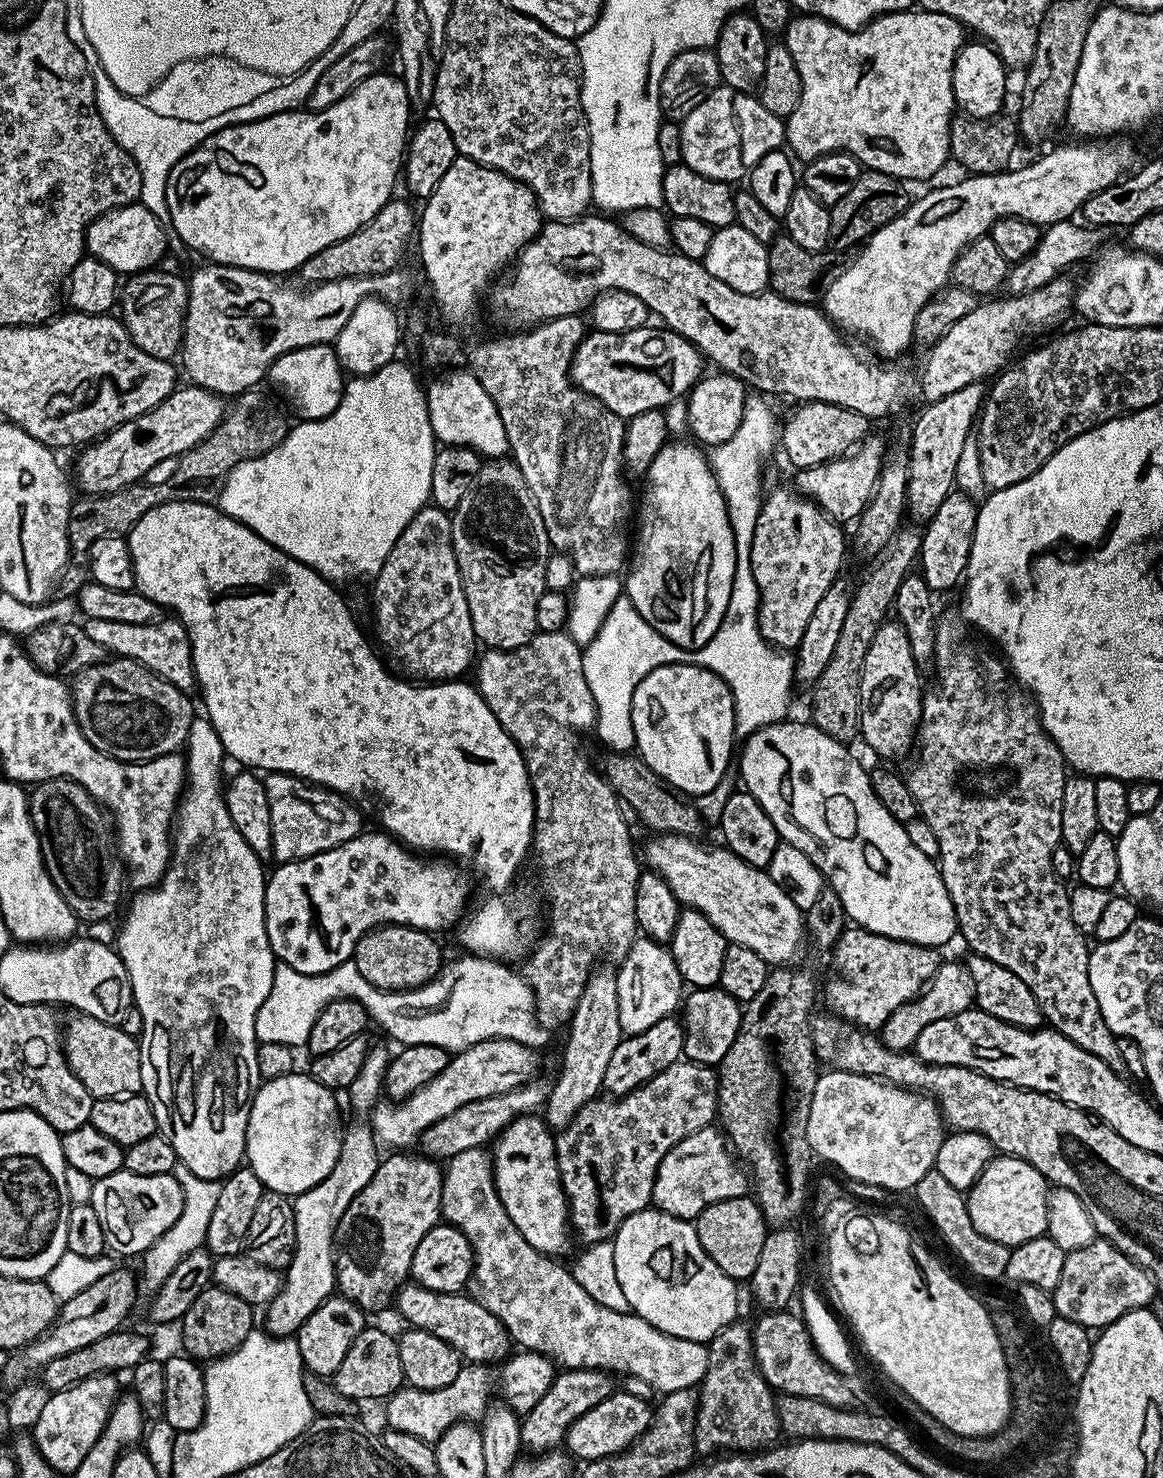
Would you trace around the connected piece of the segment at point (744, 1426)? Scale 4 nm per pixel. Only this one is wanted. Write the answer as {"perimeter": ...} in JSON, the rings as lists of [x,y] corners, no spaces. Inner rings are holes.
{"perimeter":[[[733,1322],[723,1328],[712,1340],[707,1341],[708,1369],[704,1379],[698,1385],[696,1402],[696,1421],[694,1422],[694,1442],[697,1453],[704,1458],[717,1454],[755,1454],[763,1452],[781,1439],[782,1429],[778,1410],[776,1409],[777,1393],[766,1382],[752,1355],[752,1334],[749,1325]]]}

